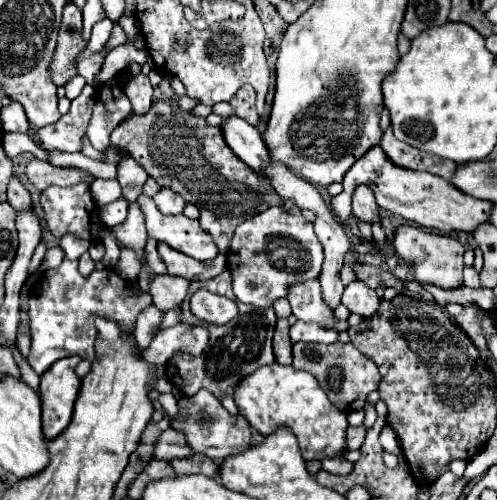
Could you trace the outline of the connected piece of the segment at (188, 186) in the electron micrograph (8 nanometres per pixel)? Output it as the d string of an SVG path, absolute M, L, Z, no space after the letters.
M158 100L148 114L132 114L132 120L126 120L112 132L112 144L130 152L160 186L168 186L186 202L192 202L200 210L200 226L210 232L222 254L228 252L232 232L240 222L280 204L280 196L272 184L266 178L258 178L224 144L218 126L208 126L204 118L196 118L178 104Z

